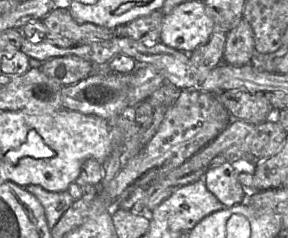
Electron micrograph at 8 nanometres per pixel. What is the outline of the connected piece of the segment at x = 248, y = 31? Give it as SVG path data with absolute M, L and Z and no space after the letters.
M242 18L227 32L223 62L232 66L249 64L254 56L254 33L247 20Z

